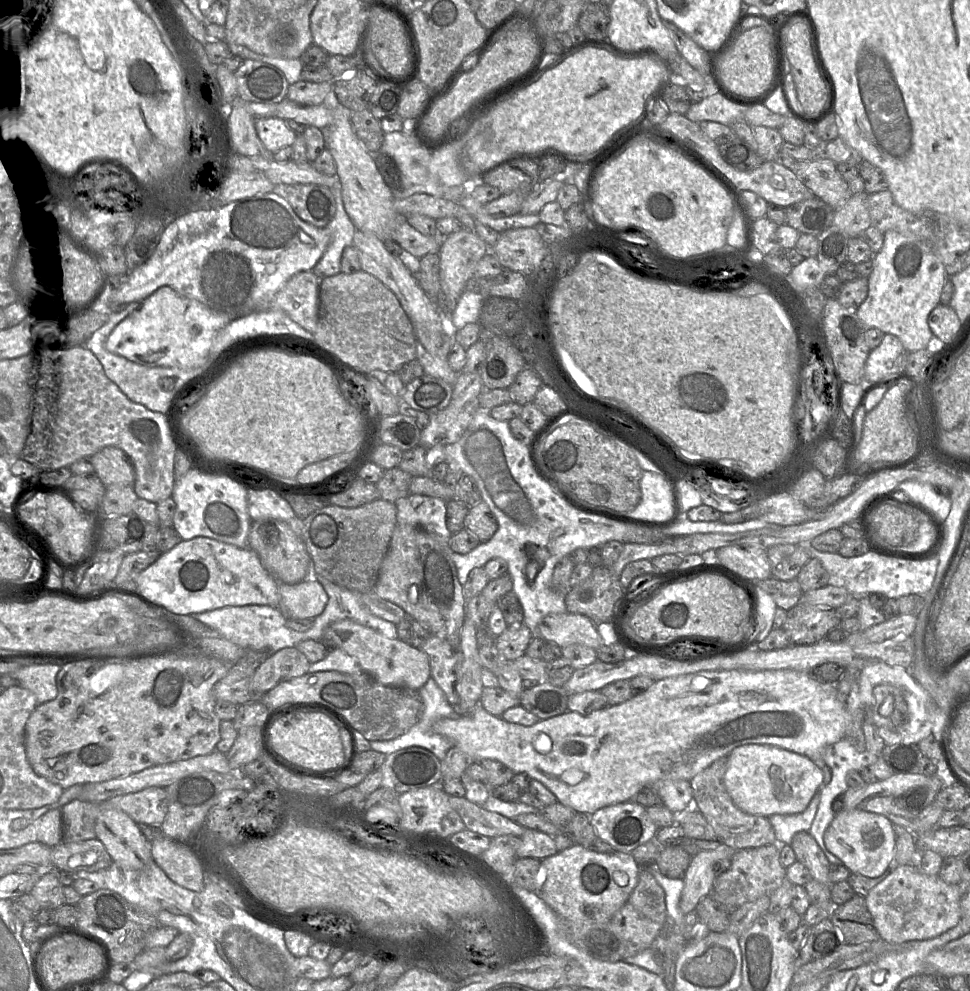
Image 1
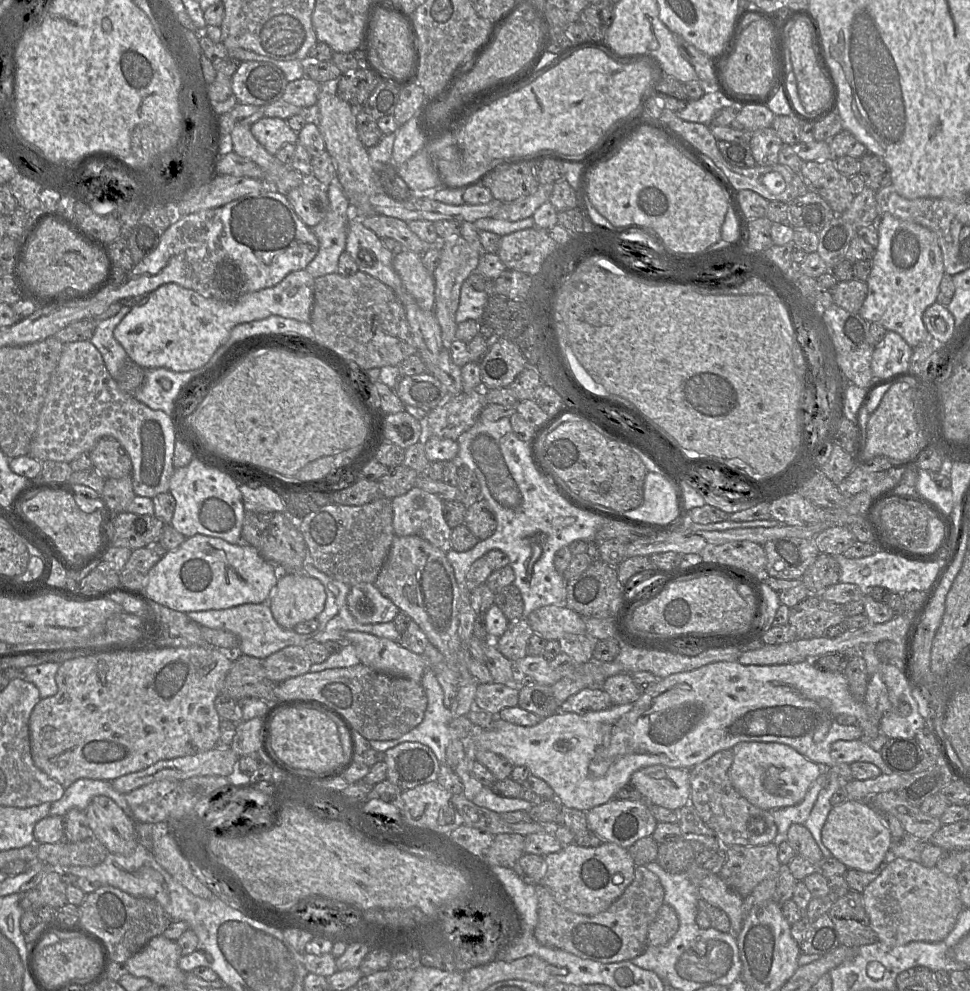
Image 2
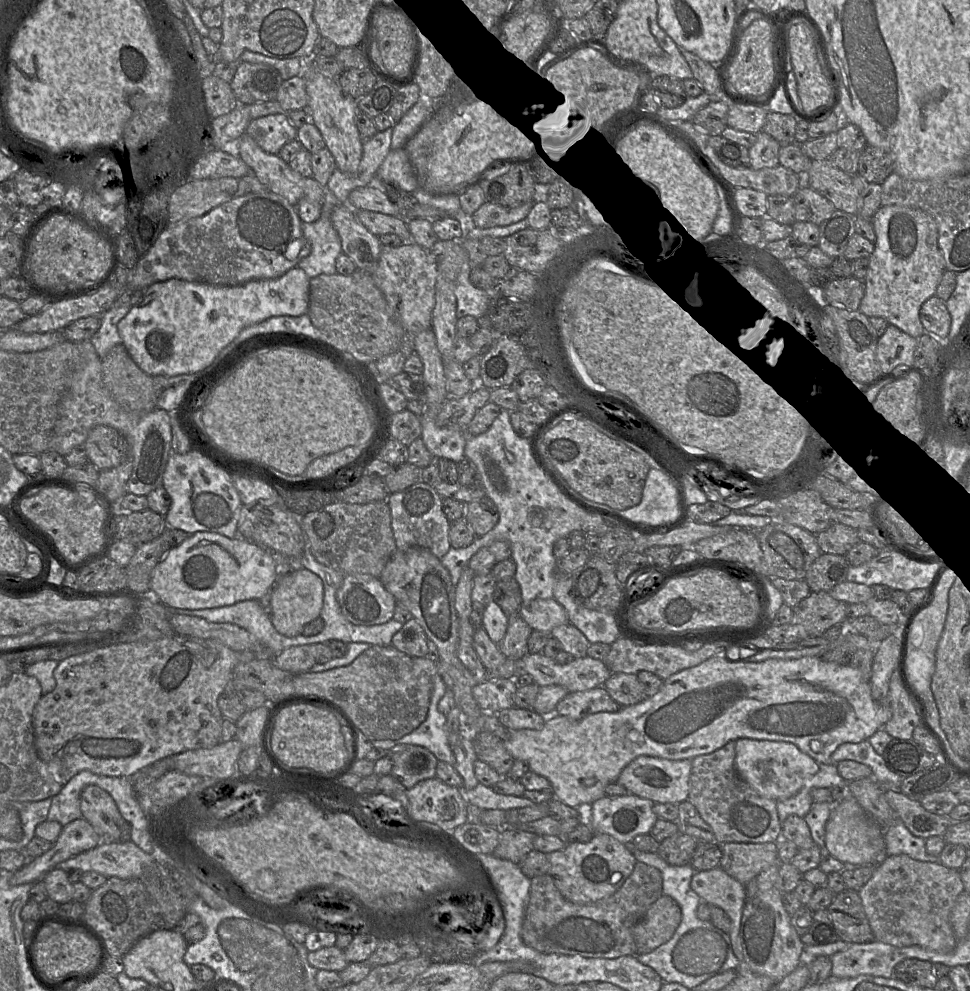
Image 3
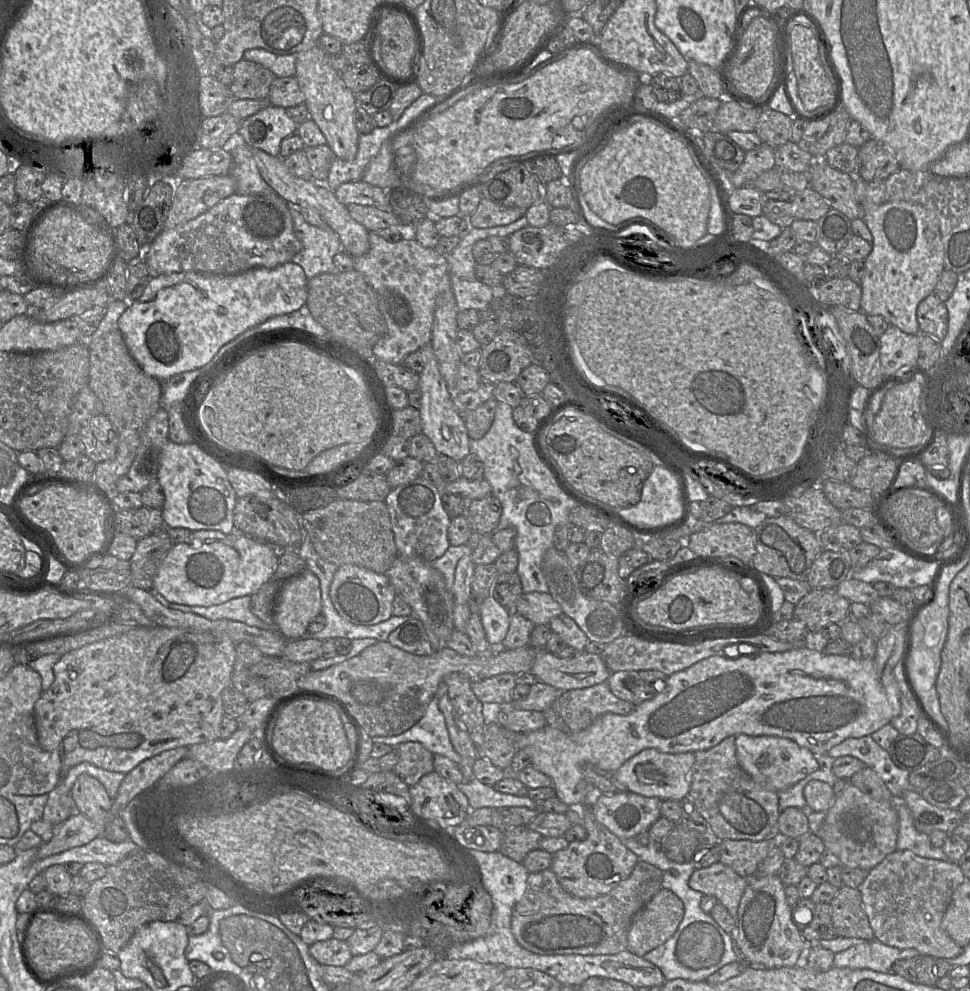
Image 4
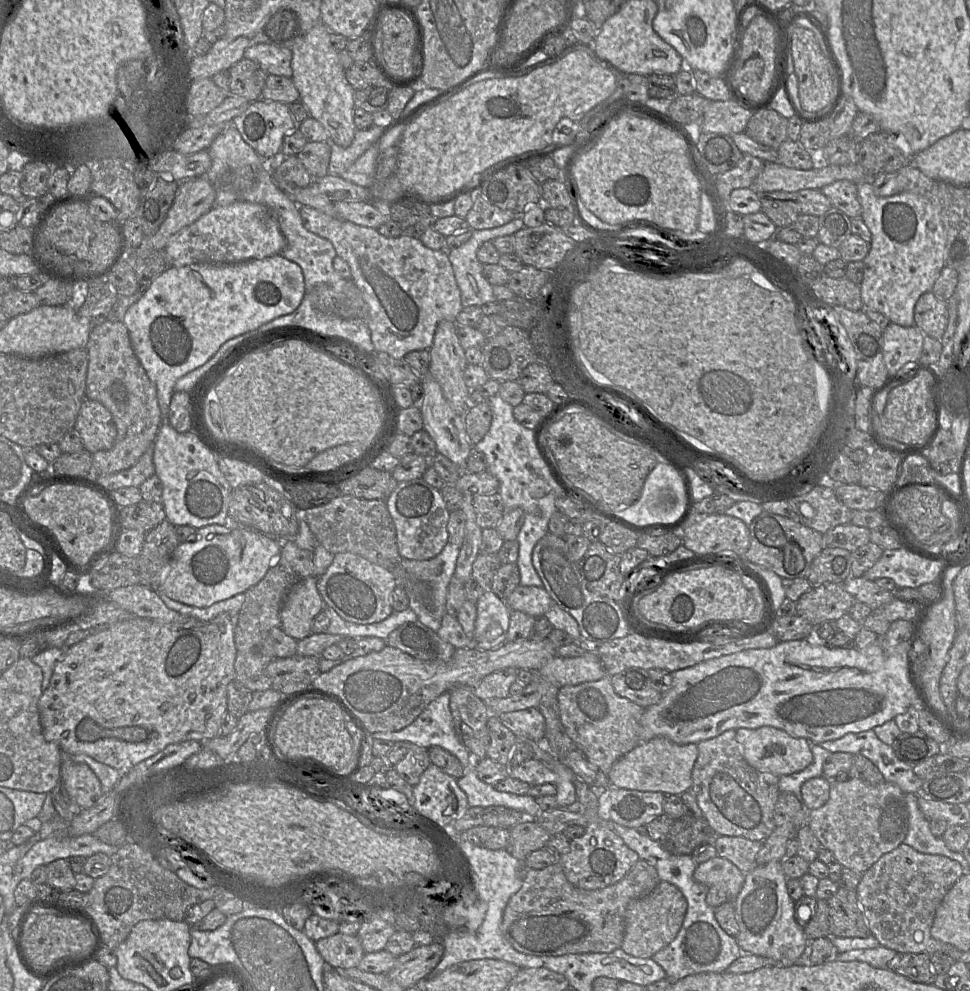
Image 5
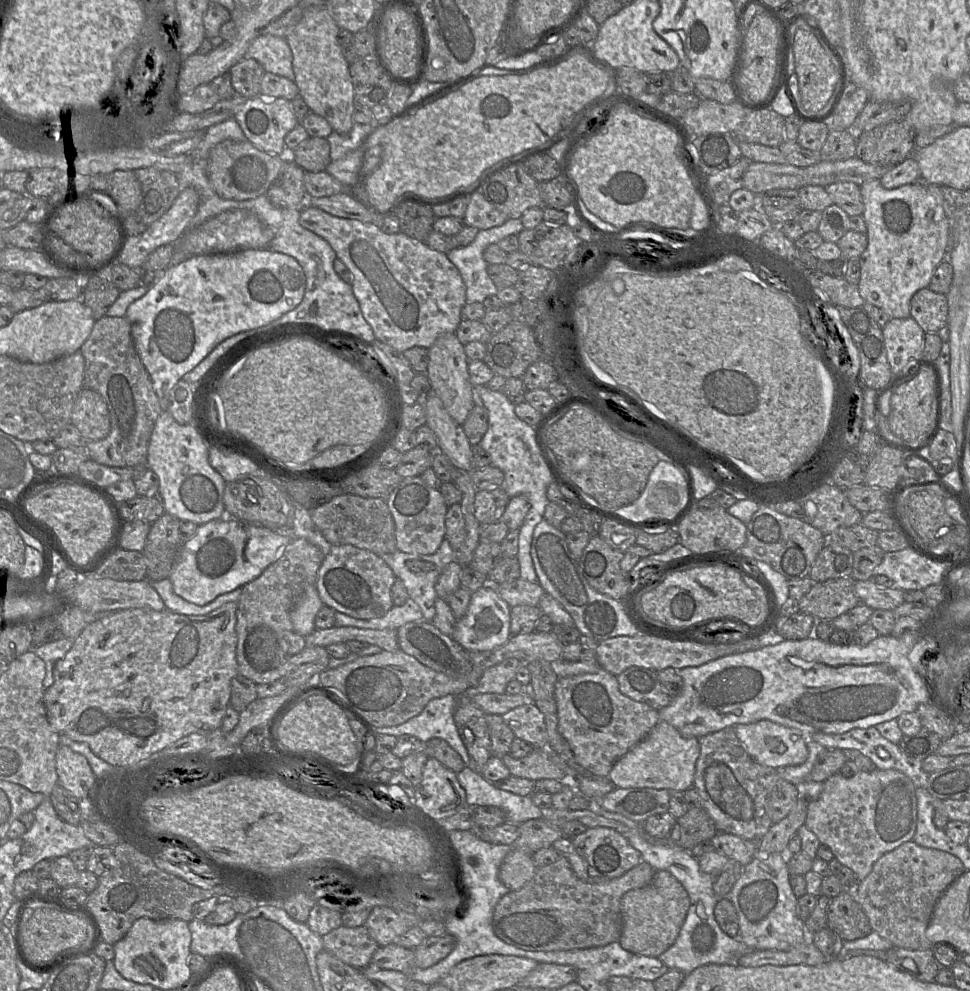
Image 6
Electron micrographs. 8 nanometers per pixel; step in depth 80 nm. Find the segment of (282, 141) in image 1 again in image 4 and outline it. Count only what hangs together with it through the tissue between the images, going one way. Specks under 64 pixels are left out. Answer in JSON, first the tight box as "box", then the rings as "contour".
{"box":[238,105,297,156],"contour":[[[269,105],[240,122],[238,133],[248,146],[278,156],[283,139],[296,134],[297,124],[283,107]]]}

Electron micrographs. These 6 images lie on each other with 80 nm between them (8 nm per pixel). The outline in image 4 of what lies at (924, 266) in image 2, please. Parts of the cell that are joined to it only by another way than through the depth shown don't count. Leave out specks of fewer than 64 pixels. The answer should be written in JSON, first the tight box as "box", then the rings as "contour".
{"box":[860,201,944,334],"contour":[[[885,201],[863,213],[863,220],[873,236],[873,249],[865,259],[865,273],[861,281],[860,310],[865,314],[884,317],[891,325],[909,334],[919,332],[916,320],[918,303],[933,293],[944,268],[944,245],[940,223],[935,212],[923,205],[907,201]]]}

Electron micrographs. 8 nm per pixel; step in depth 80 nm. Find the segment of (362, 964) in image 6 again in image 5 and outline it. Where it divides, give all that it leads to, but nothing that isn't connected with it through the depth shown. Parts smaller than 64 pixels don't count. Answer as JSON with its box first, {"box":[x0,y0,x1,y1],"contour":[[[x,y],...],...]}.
{"box":[315,932,365,968],"contour":[[[338,932],[315,942],[316,949],[329,967],[356,968],[365,955],[357,935]]]}

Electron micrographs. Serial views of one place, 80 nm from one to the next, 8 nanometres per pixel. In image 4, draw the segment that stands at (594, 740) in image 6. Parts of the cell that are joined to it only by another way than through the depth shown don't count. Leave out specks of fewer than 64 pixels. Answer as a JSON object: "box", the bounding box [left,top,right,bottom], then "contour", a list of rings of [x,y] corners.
{"box":[557,682,635,732],"contour":[[[606,682],[582,689],[562,691],[557,698],[557,710],[566,729],[579,732],[595,719],[607,714],[629,714],[635,706],[617,698]]]}

